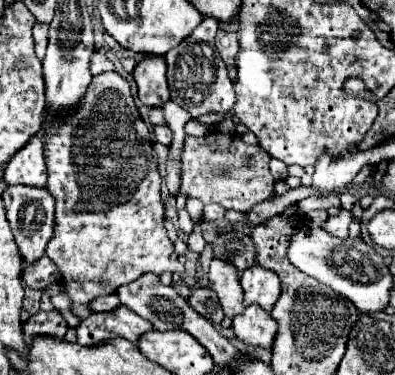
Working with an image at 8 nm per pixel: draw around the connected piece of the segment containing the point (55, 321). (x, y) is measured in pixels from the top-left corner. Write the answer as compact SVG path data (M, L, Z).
M39 310L37 314L33 314L25 324L23 324L23 334L25 334L25 342L29 344L33 336L37 334L47 334L47 336L55 336L55 338L63 338L67 332L67 322L61 316L61 312L51 310L51 312L43 312Z

